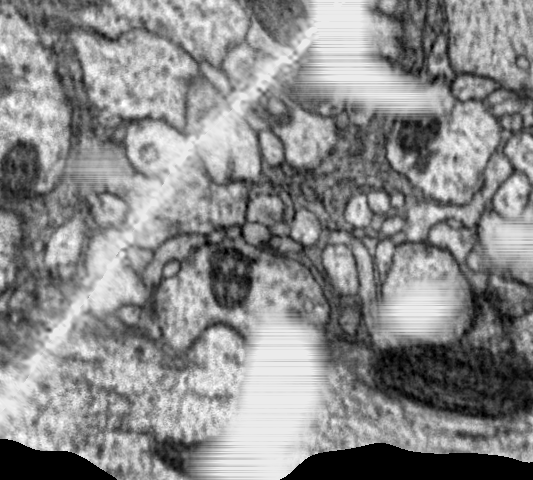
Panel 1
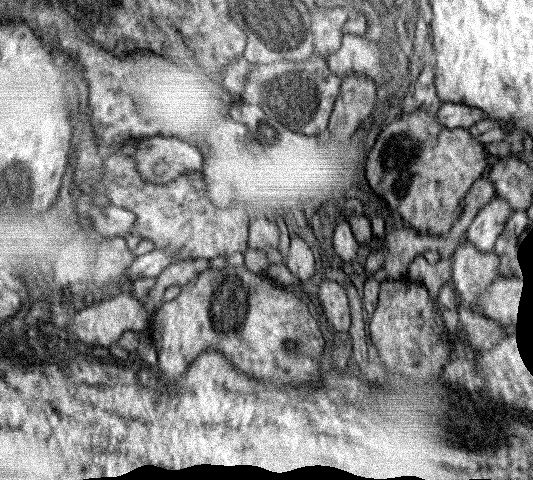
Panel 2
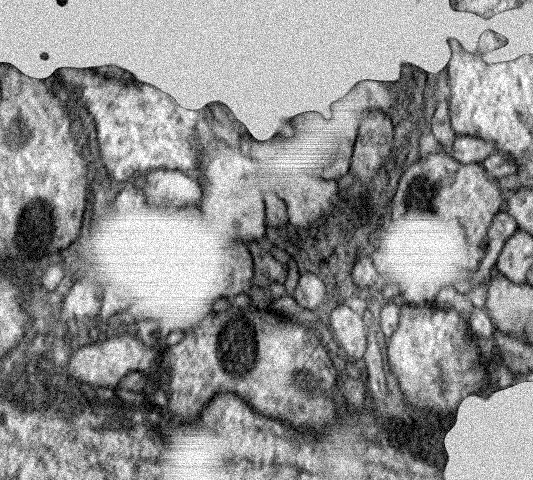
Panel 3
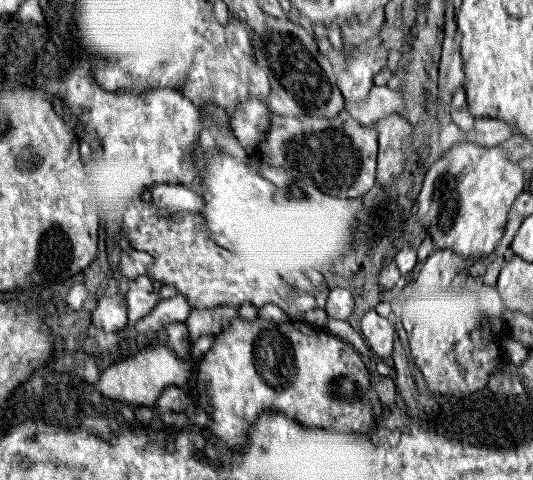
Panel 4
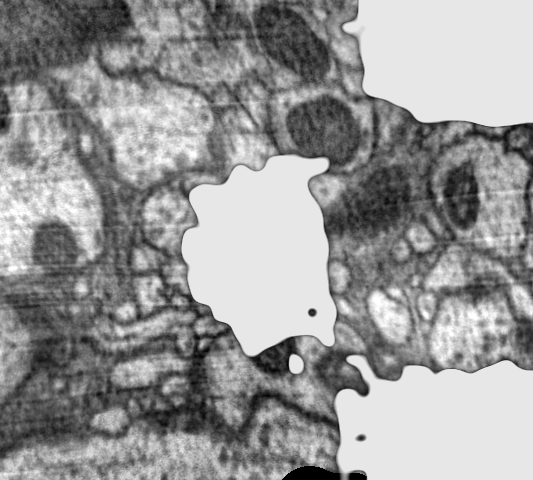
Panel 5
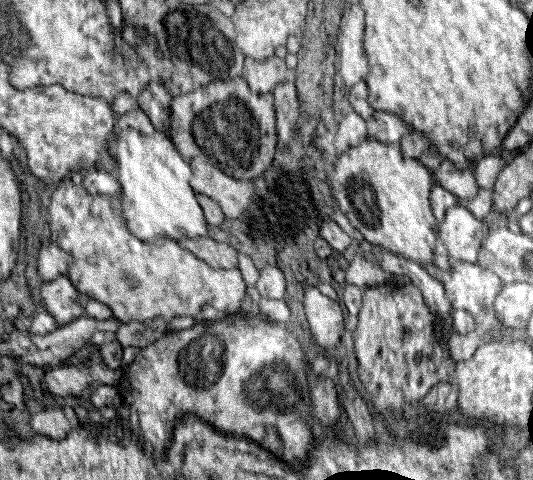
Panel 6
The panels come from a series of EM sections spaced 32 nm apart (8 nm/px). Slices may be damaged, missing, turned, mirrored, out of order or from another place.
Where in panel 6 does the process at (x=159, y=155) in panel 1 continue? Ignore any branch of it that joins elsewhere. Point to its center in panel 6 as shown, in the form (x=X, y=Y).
(x=97, y=182)

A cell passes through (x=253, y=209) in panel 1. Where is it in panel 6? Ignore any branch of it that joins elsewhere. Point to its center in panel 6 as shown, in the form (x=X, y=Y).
(x=220, y=255)

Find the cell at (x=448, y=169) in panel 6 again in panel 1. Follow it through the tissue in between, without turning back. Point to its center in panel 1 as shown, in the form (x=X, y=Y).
(x=530, y=155)

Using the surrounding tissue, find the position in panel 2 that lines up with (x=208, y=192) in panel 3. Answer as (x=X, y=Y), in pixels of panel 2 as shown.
(x=207, y=156)

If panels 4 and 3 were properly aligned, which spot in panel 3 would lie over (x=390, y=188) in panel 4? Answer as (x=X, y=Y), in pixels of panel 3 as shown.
(x=364, y=179)

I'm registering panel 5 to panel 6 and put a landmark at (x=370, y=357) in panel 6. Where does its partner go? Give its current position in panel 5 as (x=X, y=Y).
(x=447, y=361)

